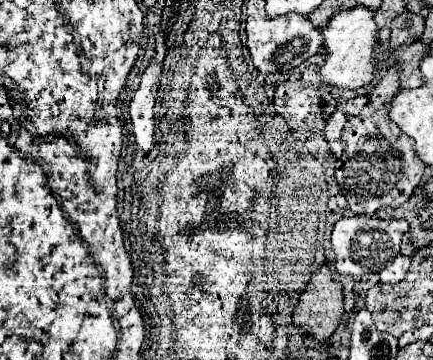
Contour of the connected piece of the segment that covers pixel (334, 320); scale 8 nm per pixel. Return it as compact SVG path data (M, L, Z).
M319 264L308 281L306 291L303 290L303 293L300 293L299 289L296 291L296 294L301 296L293 309L291 318L293 326L301 327L305 330L304 335L312 335L314 341L322 341L322 337L330 337L336 331L336 327L340 325L340 317L344 311L344 303L342 303L344 295L342 295L342 285L336 277L338 275L334 271L330 271L330 267L326 264L322 266Z

